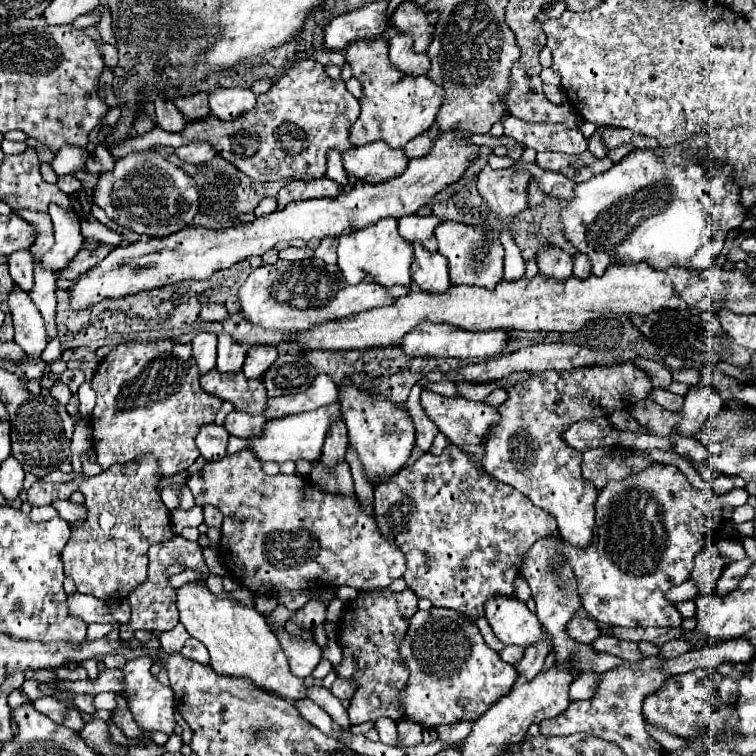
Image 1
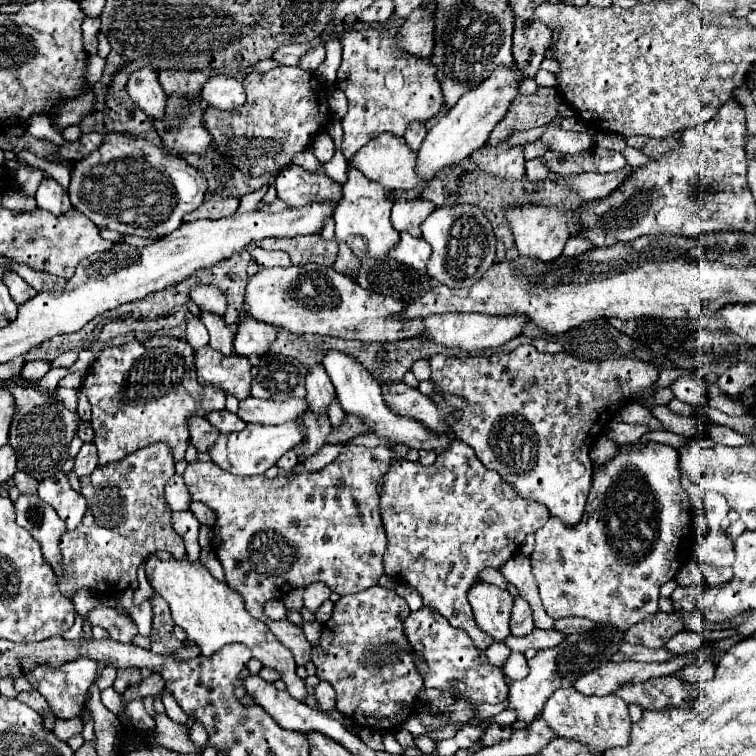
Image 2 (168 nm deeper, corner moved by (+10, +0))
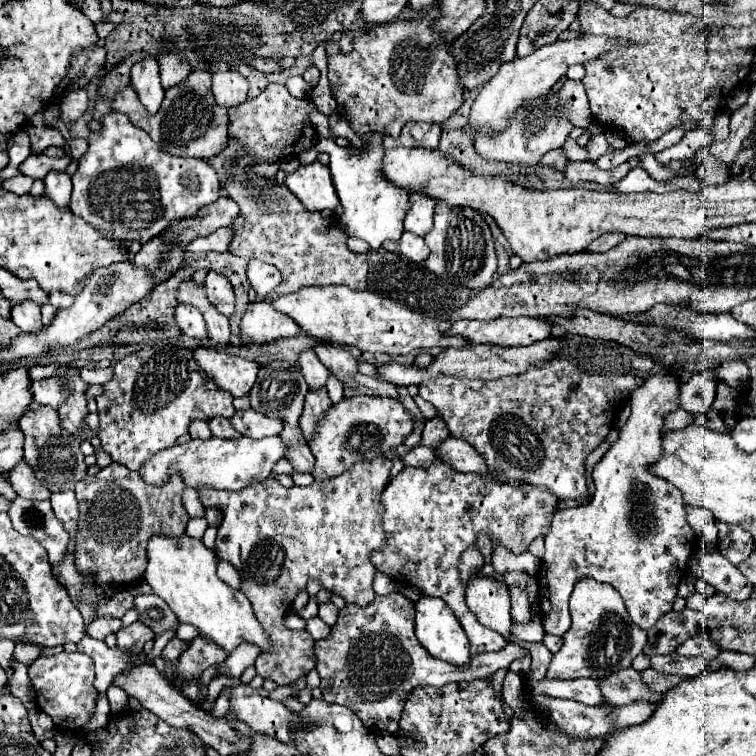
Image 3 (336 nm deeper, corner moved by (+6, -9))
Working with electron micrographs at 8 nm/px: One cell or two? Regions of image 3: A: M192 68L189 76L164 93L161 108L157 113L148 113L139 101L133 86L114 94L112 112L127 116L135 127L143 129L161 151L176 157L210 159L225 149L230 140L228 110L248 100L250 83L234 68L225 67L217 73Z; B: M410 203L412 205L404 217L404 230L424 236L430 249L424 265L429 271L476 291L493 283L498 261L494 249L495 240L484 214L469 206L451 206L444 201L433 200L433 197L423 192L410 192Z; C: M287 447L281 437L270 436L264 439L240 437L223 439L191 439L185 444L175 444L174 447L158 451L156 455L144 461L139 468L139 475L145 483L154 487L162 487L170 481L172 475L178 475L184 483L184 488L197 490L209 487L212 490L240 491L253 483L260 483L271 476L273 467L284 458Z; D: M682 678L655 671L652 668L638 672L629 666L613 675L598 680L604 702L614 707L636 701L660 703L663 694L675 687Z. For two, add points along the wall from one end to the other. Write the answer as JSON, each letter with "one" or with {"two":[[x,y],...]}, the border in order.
{"A":{"two":[[212,75],[211,91],[214,99],[227,110]]},"B":{"two":[[436,201],[433,210],[432,226],[423,235]]},"C":"one","D":{"two":[[640,672],[639,676],[644,684],[649,689],[662,694]]}}

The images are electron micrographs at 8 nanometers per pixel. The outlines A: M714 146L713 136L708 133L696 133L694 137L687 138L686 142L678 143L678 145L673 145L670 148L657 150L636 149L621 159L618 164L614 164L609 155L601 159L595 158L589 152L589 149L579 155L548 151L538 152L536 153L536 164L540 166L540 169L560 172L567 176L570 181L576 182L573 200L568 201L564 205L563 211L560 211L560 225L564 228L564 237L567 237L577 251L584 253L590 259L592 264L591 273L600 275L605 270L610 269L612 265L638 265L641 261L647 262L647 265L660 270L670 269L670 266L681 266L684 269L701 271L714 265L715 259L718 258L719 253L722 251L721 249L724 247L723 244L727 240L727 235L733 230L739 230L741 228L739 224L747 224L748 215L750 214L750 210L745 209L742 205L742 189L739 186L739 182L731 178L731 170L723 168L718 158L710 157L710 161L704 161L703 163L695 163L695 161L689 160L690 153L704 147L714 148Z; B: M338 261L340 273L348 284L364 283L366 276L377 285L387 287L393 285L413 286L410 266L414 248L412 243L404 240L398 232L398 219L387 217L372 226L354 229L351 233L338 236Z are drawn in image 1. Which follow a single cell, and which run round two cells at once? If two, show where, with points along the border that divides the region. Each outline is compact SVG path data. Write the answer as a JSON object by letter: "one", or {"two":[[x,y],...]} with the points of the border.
{"A":{"two":[[614,165],[584,181],[576,183]]},"B":"one"}

